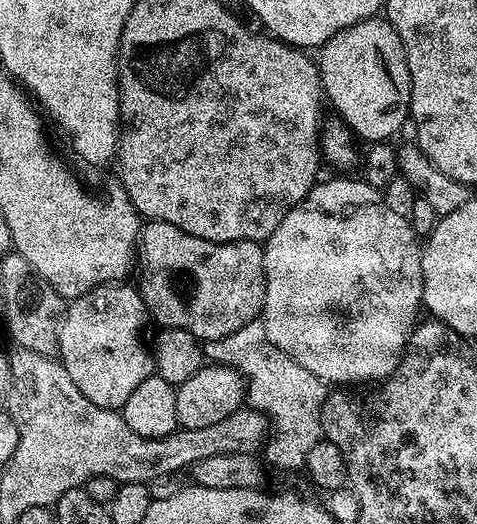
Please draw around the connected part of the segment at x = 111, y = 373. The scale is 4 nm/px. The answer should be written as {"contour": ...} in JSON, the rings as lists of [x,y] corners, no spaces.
{"contour":[[[134,283],[102,284],[66,305],[59,331],[58,359],[77,390],[93,406],[122,410],[133,390],[153,374],[153,356],[143,345],[143,327],[149,324],[147,304]]]}

